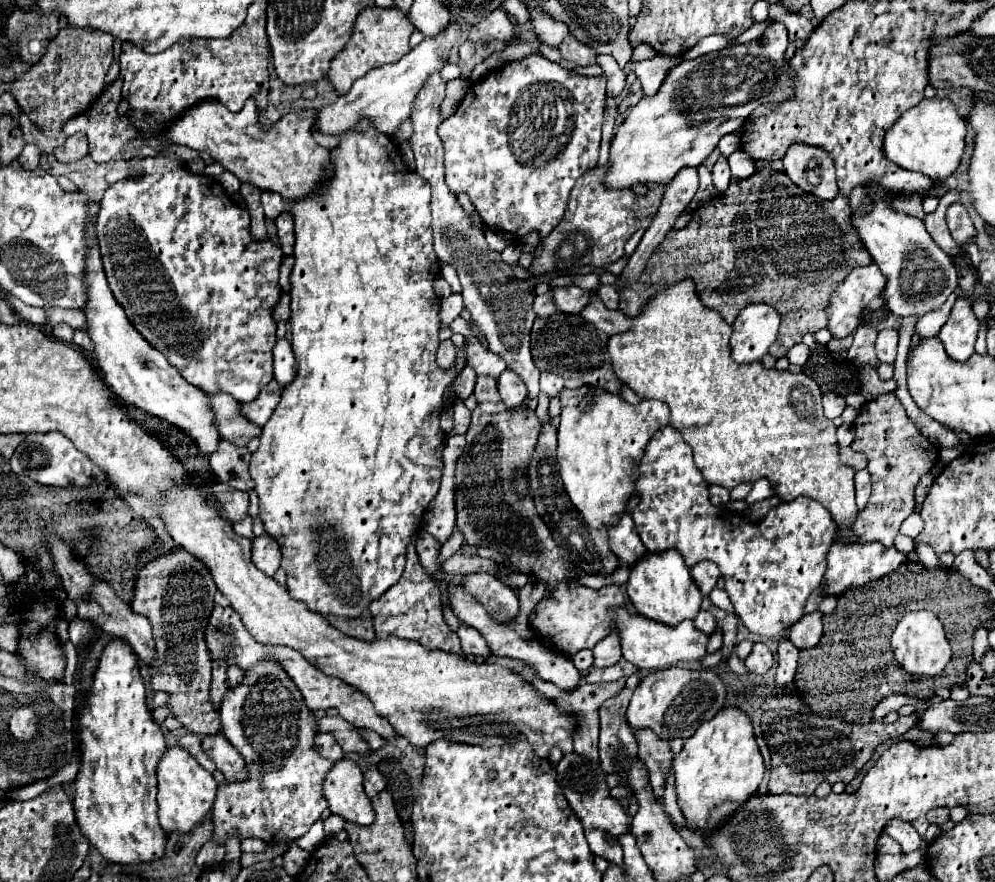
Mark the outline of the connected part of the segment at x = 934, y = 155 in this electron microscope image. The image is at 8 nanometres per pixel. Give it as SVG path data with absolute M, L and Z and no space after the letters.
M931 98L923 100L911 110L907 110L885 134L885 156L897 166L921 172L933 180L945 180L951 176L965 150L967 122L957 114L951 100Z

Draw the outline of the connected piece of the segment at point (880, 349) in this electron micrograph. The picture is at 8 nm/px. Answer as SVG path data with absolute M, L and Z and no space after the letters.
M887 328L887 330L879 332L877 342L875 342L875 350L877 350L877 358L881 362L895 362L897 340L899 340L899 332L895 328Z

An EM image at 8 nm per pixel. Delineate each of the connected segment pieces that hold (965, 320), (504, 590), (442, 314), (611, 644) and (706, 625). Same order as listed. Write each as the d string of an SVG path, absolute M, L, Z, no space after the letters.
M957 298L949 320L939 330L939 340L943 342L947 354L953 360L967 360L975 352L979 320L971 310L971 300Z
M465 574L461 588L473 594L495 622L513 620L519 614L517 594L491 574Z
M451 294L447 296L445 300L441 300L441 310L439 310L439 318L441 318L441 324L449 326L449 322L453 318L459 316L459 312L463 310L463 300L461 300L461 294Z
M611 628L607 638L603 638L603 642L597 642L597 646L593 648L593 656L595 656L593 664L597 668L613 666L613 664L619 662L619 658L621 658L621 646L619 646L617 628Z
M699 610L699 614L695 616L693 624L695 624L701 632L705 632L705 634L711 634L711 632L715 630L715 626L717 626L715 618L713 618L709 612L705 612L705 610Z

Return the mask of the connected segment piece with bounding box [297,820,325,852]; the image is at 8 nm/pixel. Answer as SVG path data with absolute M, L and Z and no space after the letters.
M317 820L317 822L311 826L311 830L309 830L305 836L301 836L301 838L297 840L297 844L299 844L303 850L313 852L313 850L317 850L317 848L323 844L323 838L325 838L323 820Z

